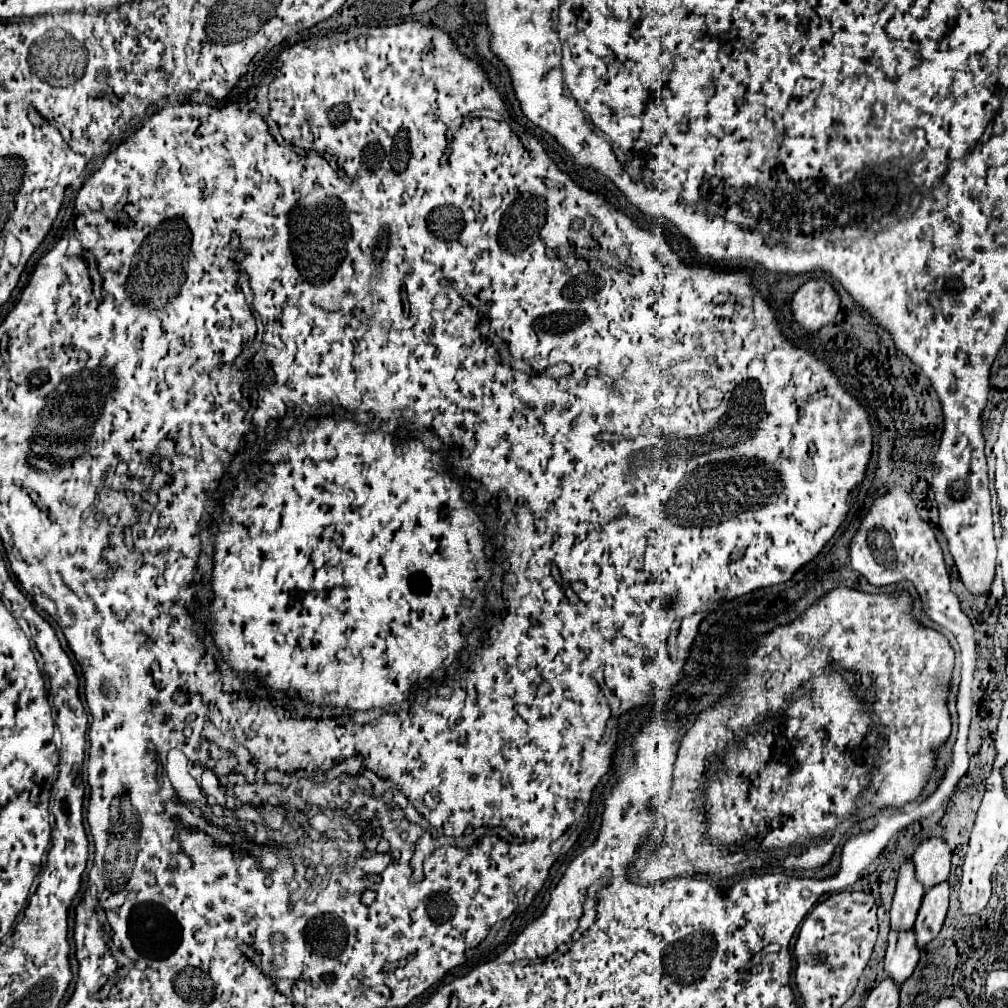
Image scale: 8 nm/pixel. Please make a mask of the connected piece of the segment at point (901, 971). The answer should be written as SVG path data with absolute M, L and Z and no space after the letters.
M889 931L889 945L885 953L885 973L897 983L905 983L911 977L919 961L919 947L913 931Z

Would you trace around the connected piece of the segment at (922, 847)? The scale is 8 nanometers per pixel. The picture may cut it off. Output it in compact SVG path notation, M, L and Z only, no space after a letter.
M931 837L927 841L921 841L913 853L913 861L917 879L923 883L925 889L947 881L951 871L951 851L943 839Z

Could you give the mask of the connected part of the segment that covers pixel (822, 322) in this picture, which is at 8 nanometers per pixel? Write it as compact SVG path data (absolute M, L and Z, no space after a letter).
M811 279L799 287L791 307L795 321L801 327L817 331L835 319L839 311L839 295L827 281Z

